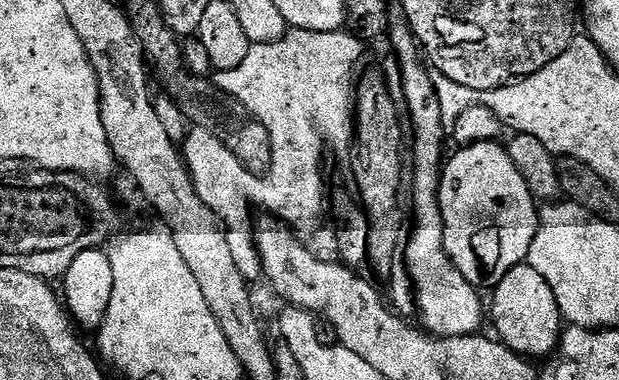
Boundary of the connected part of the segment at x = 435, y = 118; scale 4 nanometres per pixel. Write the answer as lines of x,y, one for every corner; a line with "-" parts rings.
400,23
390,27
387,40
393,43
393,52
401,63
401,92
413,119
413,233
410,236
408,233
403,260
409,263
407,274
415,293
416,311
421,311
420,323
424,331
437,337
471,336
482,331
481,323
484,320
486,323
487,308
481,305
482,293
473,288
467,278
463,278
445,249
443,214
437,195
443,167
441,139
444,136
446,139
447,125
441,117
441,101
437,99
434,77
429,77
430,69
424,63
420,64
423,52
417,37
408,23

